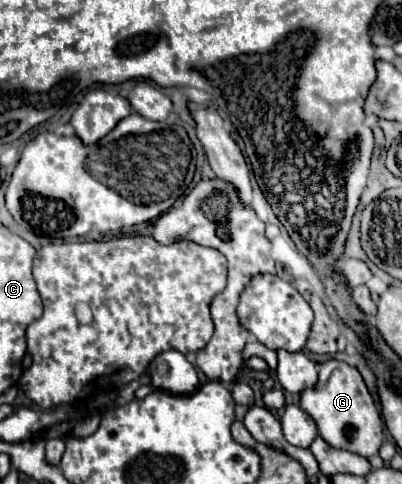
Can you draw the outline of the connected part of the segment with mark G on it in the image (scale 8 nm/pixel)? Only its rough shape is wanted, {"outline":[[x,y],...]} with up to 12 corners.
{"outline":[[332,358],[300,408],[334,448],[364,458],[384,442],[360,372]]}

